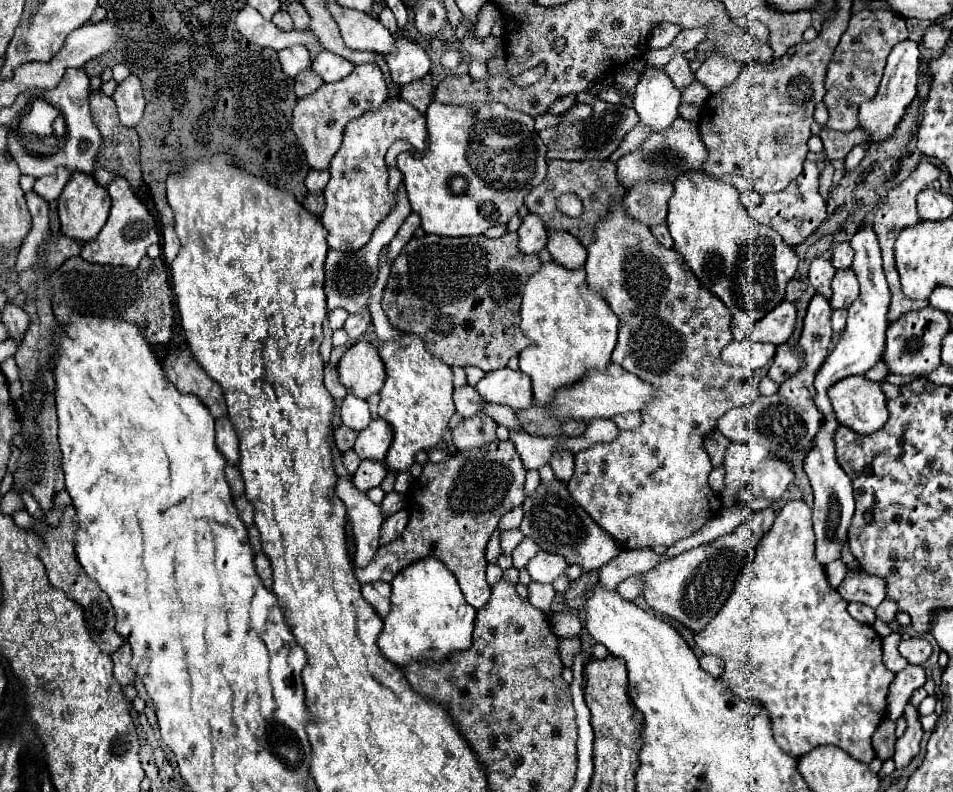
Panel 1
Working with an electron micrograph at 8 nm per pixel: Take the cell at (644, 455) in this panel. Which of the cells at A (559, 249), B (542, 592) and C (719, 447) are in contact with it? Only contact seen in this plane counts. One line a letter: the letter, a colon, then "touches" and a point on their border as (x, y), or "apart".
A: touches (585, 257)
B: apart
C: touches (704, 447)

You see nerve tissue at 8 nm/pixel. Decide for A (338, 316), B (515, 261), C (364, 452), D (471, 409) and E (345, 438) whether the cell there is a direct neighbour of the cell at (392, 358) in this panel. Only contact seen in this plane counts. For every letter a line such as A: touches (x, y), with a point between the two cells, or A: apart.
A: apart
B: touches (426, 348)
C: touches (392, 434)
D: touches (453, 401)
E: apart

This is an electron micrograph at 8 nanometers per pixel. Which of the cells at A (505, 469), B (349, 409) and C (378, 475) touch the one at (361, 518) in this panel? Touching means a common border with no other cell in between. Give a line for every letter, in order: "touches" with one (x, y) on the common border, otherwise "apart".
A: touches (369, 562)
B: apart
C: touches (356, 487)

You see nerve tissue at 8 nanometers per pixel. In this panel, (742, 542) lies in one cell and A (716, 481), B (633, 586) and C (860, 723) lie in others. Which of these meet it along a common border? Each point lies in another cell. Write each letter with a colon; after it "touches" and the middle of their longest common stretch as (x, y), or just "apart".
A: apart
B: touches (642, 584)
C: touches (739, 574)

